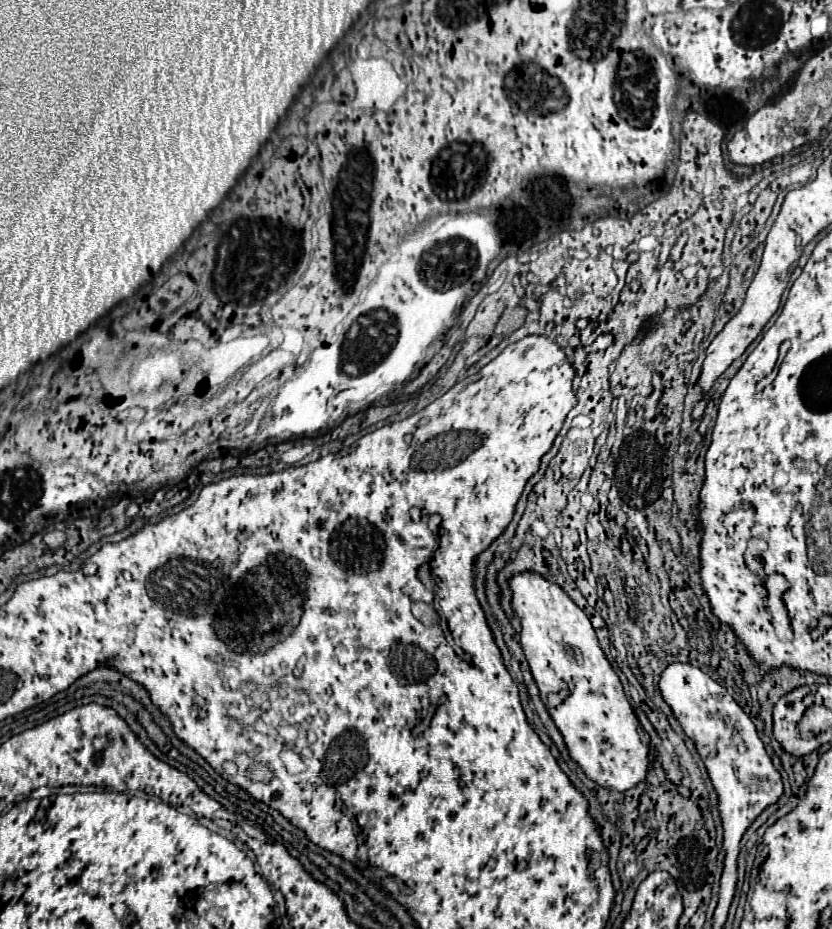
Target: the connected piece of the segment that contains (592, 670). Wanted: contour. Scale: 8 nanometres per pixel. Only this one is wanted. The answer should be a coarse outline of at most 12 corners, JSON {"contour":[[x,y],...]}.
{"contour":[[510,578],[520,646],[570,758],[602,788],[646,778],[650,736],[588,616]]}

